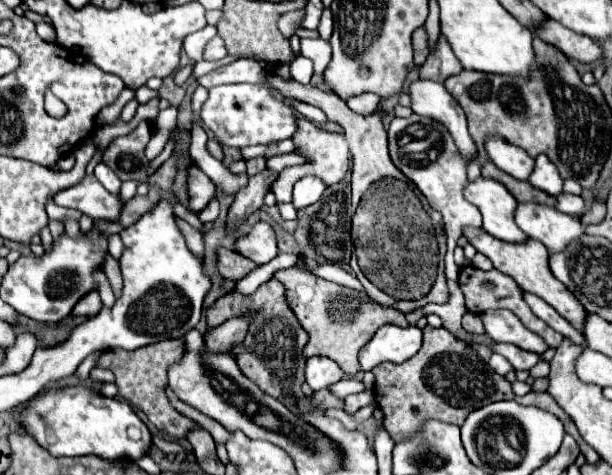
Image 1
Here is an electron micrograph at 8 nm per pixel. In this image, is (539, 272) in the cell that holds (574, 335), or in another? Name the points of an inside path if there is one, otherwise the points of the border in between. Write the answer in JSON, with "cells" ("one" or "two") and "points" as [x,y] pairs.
{"cells":"two","points":[[523,293],[535,294],[544,302],[550,304],[552,308],[555,308],[562,318],[565,318],[570,324],[574,325],[574,328],[580,329]]}

